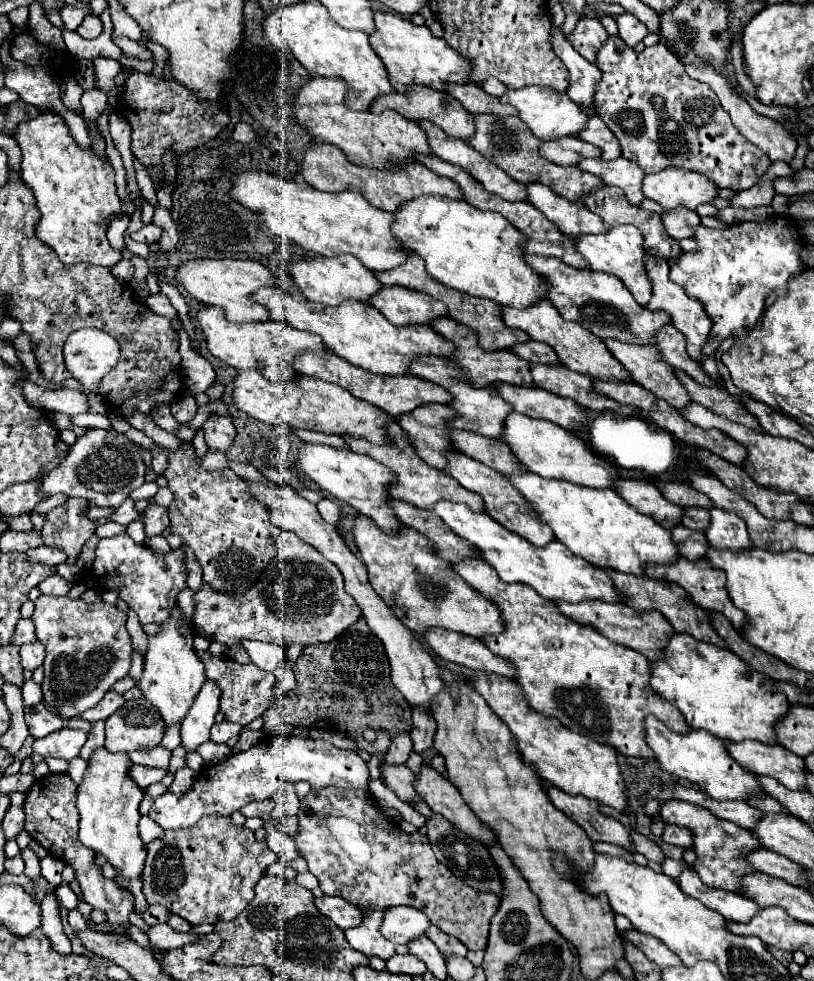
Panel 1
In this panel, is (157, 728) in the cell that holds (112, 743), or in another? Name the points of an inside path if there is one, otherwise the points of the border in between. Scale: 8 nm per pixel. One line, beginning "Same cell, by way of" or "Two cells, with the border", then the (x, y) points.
Same cell, by way of (127, 744)

